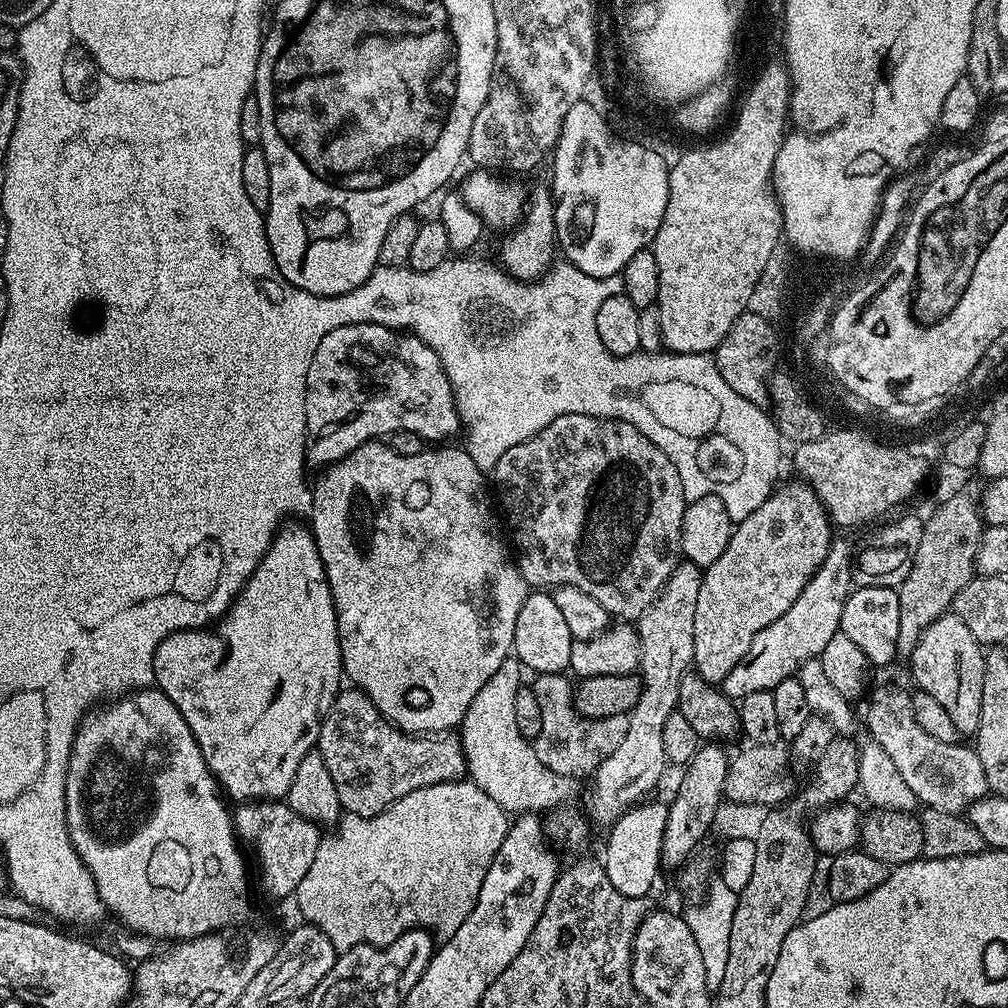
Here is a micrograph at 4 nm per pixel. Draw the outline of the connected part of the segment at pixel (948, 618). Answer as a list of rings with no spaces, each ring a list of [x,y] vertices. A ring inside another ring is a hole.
[[[945,614],[939,616],[922,634],[918,646],[914,646],[910,663],[912,663],[912,676],[916,679],[915,687],[921,692],[930,694],[934,699],[950,713],[950,718],[954,721],[954,726],[962,734],[975,734],[978,726],[982,722],[982,686],[984,685],[984,657],[985,649],[966,630],[966,622],[958,618],[955,614]]]

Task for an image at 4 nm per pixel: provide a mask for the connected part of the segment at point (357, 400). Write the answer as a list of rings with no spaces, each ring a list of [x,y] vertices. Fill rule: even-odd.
[[[381,324],[342,326],[338,330],[330,330],[330,334],[326,334],[326,338],[322,338],[322,342],[318,342],[318,350],[314,350],[314,358],[310,362],[310,370],[306,374],[306,426],[309,434],[306,460],[309,465],[327,466],[335,464],[336,461],[346,454],[350,454],[358,446],[362,446],[367,440],[388,438],[393,432],[413,432],[422,437],[425,442],[432,442],[432,440],[448,442],[451,441],[448,439],[460,428],[459,411],[461,412],[461,409],[457,405],[456,396],[452,393],[450,382],[446,378],[446,370],[442,366],[438,354],[434,354],[434,350],[430,350],[430,346],[426,346],[426,342],[422,342],[414,335],[405,334],[403,331],[387,328]]]

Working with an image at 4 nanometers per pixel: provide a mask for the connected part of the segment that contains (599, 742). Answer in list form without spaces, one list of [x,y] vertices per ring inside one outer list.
[[[541,672],[535,677],[536,684],[531,685],[532,692],[538,698],[538,706],[542,706],[542,730],[536,736],[534,747],[538,758],[542,758],[542,762],[546,766],[550,766],[550,770],[554,770],[554,774],[573,778],[591,777],[597,766],[607,756],[614,754],[614,750],[618,750],[618,742],[622,742],[628,729],[628,717],[610,716],[601,720],[587,720],[586,717],[579,716],[572,705],[573,681],[568,681],[566,677],[567,675],[558,672]]]

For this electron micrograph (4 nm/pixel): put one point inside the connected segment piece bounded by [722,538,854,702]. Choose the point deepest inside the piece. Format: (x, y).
(777, 653)

